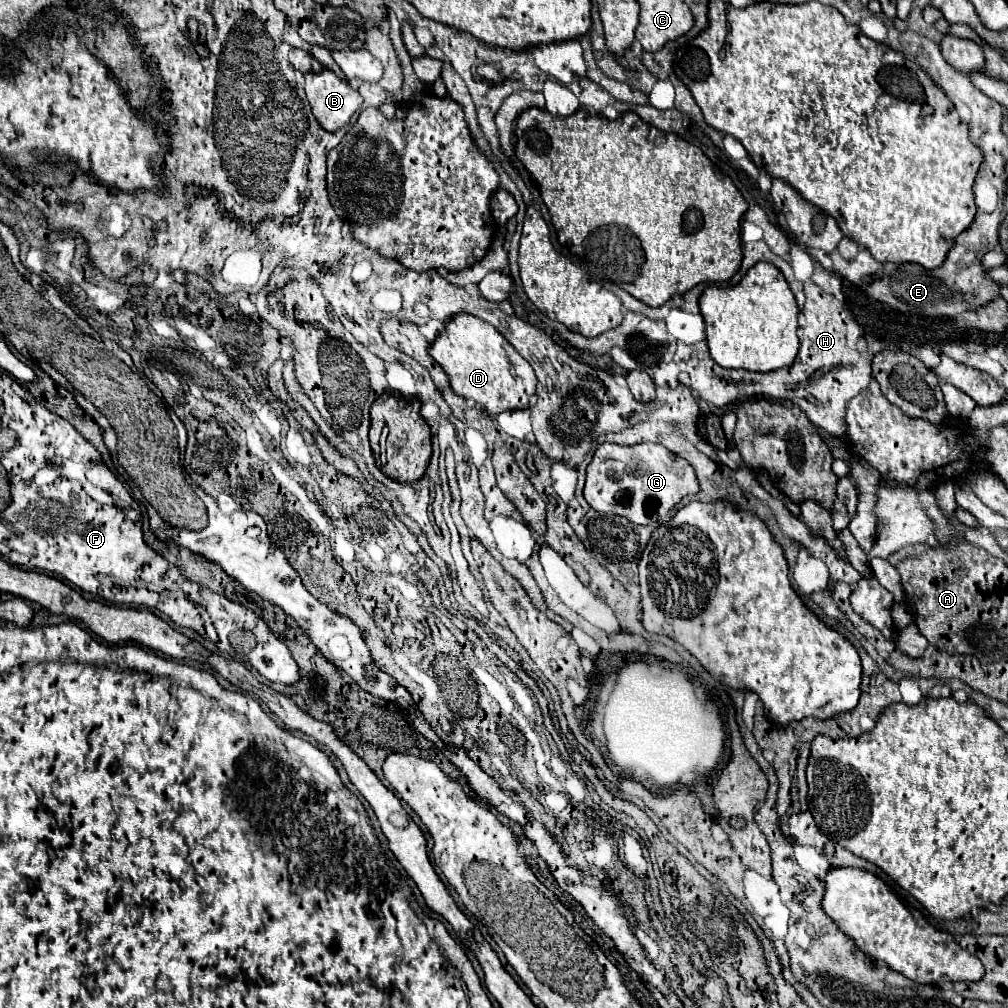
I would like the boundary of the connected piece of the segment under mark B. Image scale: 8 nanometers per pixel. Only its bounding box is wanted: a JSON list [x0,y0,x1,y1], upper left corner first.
[304,69,362,133]

